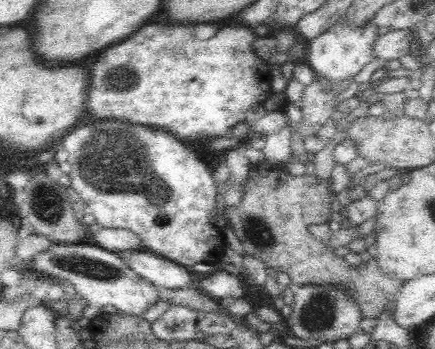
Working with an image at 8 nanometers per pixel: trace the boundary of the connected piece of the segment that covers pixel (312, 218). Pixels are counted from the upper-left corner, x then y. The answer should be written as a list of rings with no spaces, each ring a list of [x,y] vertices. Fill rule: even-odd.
[[[274,167],[267,176],[257,180],[257,175],[253,175],[252,170],[244,188],[241,204],[237,208],[225,208],[223,214],[231,224],[238,242],[246,254],[265,262],[266,266],[274,268],[277,273],[287,274],[292,285],[298,287],[324,286],[325,288],[344,290],[352,295],[352,300],[357,304],[362,320],[379,318],[385,308],[391,302],[395,302],[398,291],[403,287],[402,281],[383,275],[375,258],[365,262],[361,261],[358,265],[353,266],[345,261],[345,257],[339,256],[331,245],[323,243],[313,236],[311,227],[330,222],[335,217],[329,206],[327,181],[319,181],[315,179],[315,175],[295,176]]]

